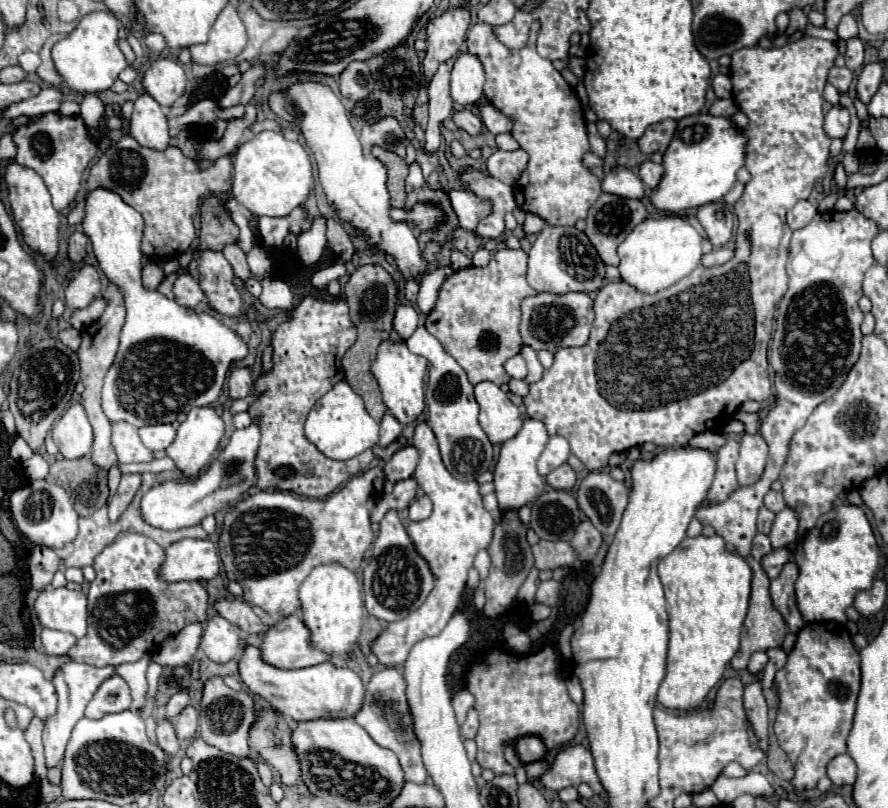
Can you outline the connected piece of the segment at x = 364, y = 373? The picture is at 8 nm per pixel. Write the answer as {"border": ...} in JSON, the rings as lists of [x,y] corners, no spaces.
{"border":[[[378,264],[360,266],[346,282],[346,300],[350,306],[350,318],[352,318],[354,326],[358,328],[358,338],[356,338],[354,346],[346,350],[346,354],[342,358],[342,368],[346,372],[346,382],[352,386],[352,390],[356,390],[356,394],[360,394],[364,398],[366,410],[370,412],[370,416],[374,420],[382,420],[386,406],[380,398],[380,390],[378,390],[376,378],[370,372],[370,366],[376,358],[376,350],[378,350],[380,342],[384,342],[390,336],[392,318],[394,318],[394,310],[396,310],[396,298],[398,298],[398,288],[396,288],[392,276]]]}

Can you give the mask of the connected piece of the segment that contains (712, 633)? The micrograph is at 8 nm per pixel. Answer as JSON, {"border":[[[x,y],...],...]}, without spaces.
{"border":[[[714,534],[714,536],[684,538],[676,550],[672,550],[666,558],[660,560],[658,574],[664,586],[670,614],[668,662],[666,662],[666,676],[658,690],[658,702],[672,710],[694,710],[704,702],[706,694],[718,684],[718,680],[726,670],[726,664],[738,652],[740,628],[748,612],[752,570],[740,554],[730,552],[724,540],[718,534]]]}

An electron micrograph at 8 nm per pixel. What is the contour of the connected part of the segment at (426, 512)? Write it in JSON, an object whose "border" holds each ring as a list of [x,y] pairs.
{"border":[[[418,496],[412,504],[410,504],[410,520],[424,520],[424,518],[428,518],[430,516],[430,512],[432,512],[432,502],[430,502],[430,498],[428,496]]]}

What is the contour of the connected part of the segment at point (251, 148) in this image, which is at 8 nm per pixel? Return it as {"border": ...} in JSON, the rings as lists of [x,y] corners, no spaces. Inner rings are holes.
{"border":[[[266,130],[236,148],[232,160],[232,194],[254,216],[288,216],[296,206],[302,206],[314,184],[312,164],[302,148],[300,132],[291,130],[291,141],[278,130]]]}

